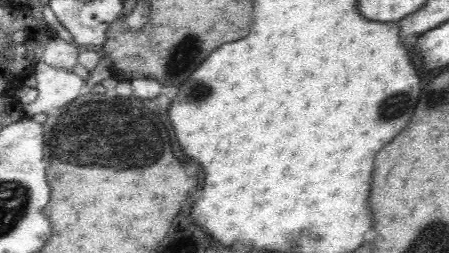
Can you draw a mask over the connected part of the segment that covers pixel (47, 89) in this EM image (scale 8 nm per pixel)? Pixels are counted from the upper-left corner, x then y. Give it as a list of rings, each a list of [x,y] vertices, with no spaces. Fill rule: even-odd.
[[[43,60],[36,65],[34,76],[37,80],[37,99],[23,109],[27,118],[61,109],[80,97],[85,90],[85,81],[75,73],[53,69],[45,65]]]

